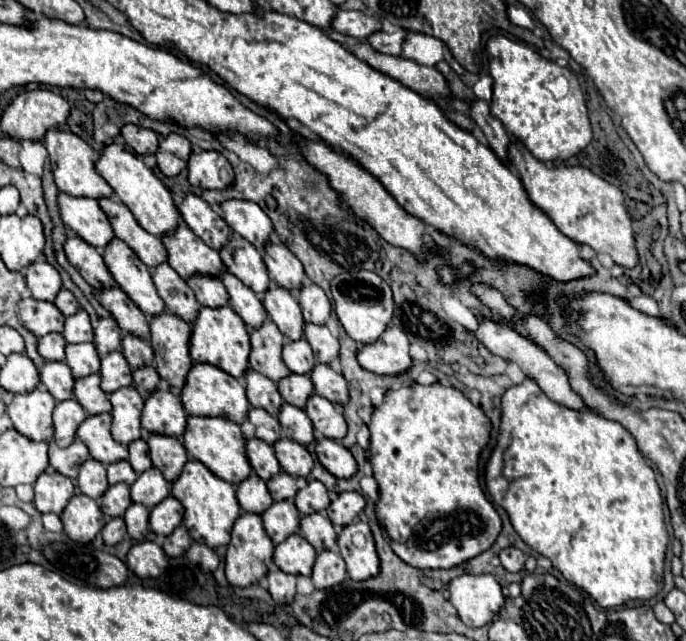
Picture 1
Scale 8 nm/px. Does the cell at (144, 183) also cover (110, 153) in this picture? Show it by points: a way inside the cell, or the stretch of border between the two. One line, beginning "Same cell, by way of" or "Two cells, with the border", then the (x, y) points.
Same cell, by way of (137, 185), (134, 169)

